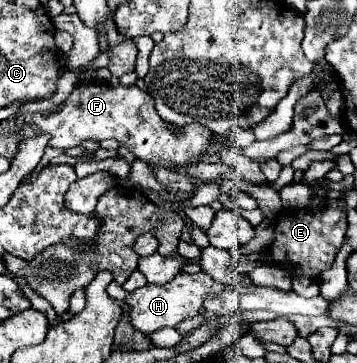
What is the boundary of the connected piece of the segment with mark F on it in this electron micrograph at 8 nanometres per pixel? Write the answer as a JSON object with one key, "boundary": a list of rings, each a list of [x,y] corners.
{"boundary":[[[81,83],[73,89],[73,93],[67,97],[63,109],[55,115],[43,117],[41,113],[27,115],[23,123],[31,123],[41,131],[49,131],[51,147],[77,147],[79,141],[85,139],[109,139],[115,137],[123,147],[127,147],[137,159],[145,163],[153,163],[153,173],[159,183],[165,183],[169,187],[177,187],[181,191],[193,191],[193,183],[197,183],[195,177],[175,173],[175,165],[187,165],[197,163],[199,155],[205,155],[209,143],[211,143],[211,131],[203,127],[201,123],[193,123],[183,127],[183,133],[177,135],[171,131],[171,125],[165,123],[157,111],[155,103],[149,93],[141,91],[137,85],[133,87],[111,87],[111,85],[99,85],[99,83]]]}

